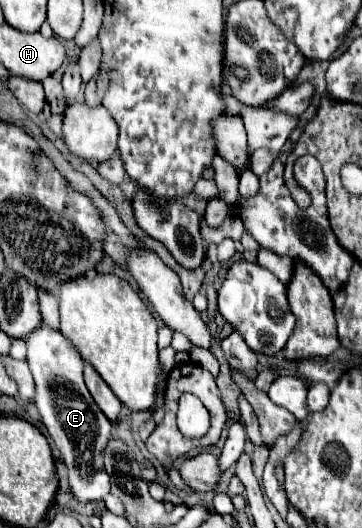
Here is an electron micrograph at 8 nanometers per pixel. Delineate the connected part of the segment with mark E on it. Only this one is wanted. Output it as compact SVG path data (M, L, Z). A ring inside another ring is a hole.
M42 322L30 338L24 338L24 342L28 346L26 360L36 384L34 404L40 412L42 424L62 454L62 462L68 466L72 496L74 500L98 502L110 494L110 480L100 452L112 436L112 422L102 414L102 410L98 410L98 404L84 384L84 358L78 356L74 346L70 346L70 340L62 334L62 330L56 330L46 322Z

